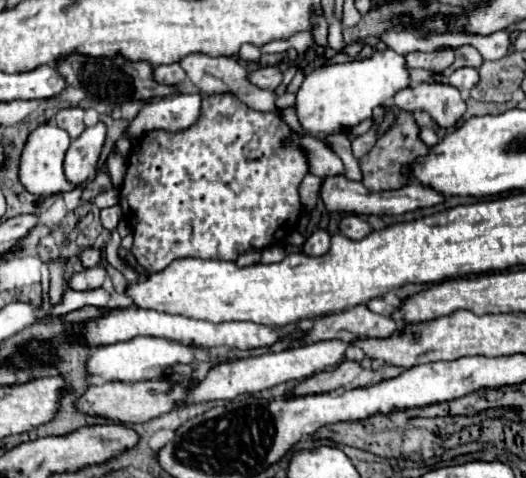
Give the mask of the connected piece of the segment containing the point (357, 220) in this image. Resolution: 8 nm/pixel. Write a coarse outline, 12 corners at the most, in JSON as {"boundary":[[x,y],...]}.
{"boundary":[[345,215],[339,229],[349,239],[373,231],[361,215]]}

